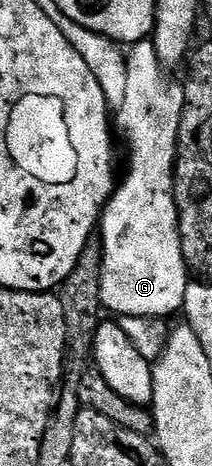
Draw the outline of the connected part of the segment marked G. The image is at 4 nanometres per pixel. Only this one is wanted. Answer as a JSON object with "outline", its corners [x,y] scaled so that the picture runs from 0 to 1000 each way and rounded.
{"outline":[[[703,84],[693,88],[646,88],[637,97],[618,99],[594,114],[594,215],[575,219],[561,230],[542,236],[538,242],[538,268],[552,279],[566,277],[585,283],[585,294],[604,300],[604,373],[590,380],[575,380],[575,386],[542,399],[538,412],[524,423],[509,427],[509,438],[491,444],[491,455],[462,476],[462,515],[481,528],[481,549],[472,556],[472,652],[495,665],[509,663],[514,674],[561,676],[566,680],[769,680],[778,685],[807,682],[807,672],[844,674],[868,661],[868,635],[877,633],[877,616],[896,607],[896,579],[887,567],[868,562],[868,549],[858,547],[858,521],[849,519],[849,472],[840,470],[840,453],[830,451],[830,423],[811,414],[811,384],[821,378],[821,365],[830,358],[830,307],[849,300],[849,258],[868,245],[868,182],[840,178],[825,182],[821,176],[792,167],[797,150],[774,137],[745,127],[745,109],[736,107],[731,86]]]}

